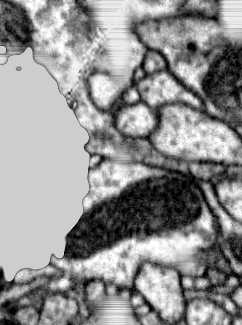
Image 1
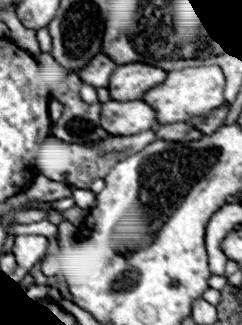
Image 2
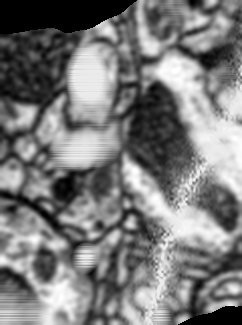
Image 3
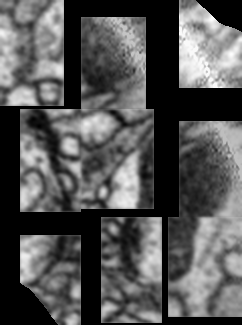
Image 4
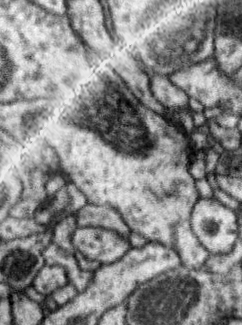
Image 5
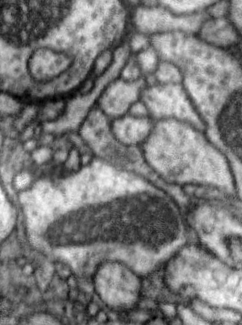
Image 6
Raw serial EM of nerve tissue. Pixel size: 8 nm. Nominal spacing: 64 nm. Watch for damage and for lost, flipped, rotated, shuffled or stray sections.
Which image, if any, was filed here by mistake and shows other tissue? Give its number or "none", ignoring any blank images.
5

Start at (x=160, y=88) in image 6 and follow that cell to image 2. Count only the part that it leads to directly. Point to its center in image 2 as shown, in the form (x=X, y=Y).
(x=129, y=83)

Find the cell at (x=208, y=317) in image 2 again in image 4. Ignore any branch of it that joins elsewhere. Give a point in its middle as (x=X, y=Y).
(x=236, y=265)

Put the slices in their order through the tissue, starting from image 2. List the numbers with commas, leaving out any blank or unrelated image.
2, 3, 4, 1, 6

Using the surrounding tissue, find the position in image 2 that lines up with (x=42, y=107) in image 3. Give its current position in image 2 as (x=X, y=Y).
(x=135, y=64)

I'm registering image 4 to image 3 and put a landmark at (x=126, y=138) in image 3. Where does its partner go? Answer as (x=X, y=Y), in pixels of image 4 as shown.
(x=144, y=142)

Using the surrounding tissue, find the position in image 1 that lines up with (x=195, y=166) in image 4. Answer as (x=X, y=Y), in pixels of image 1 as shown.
(x=168, y=191)

